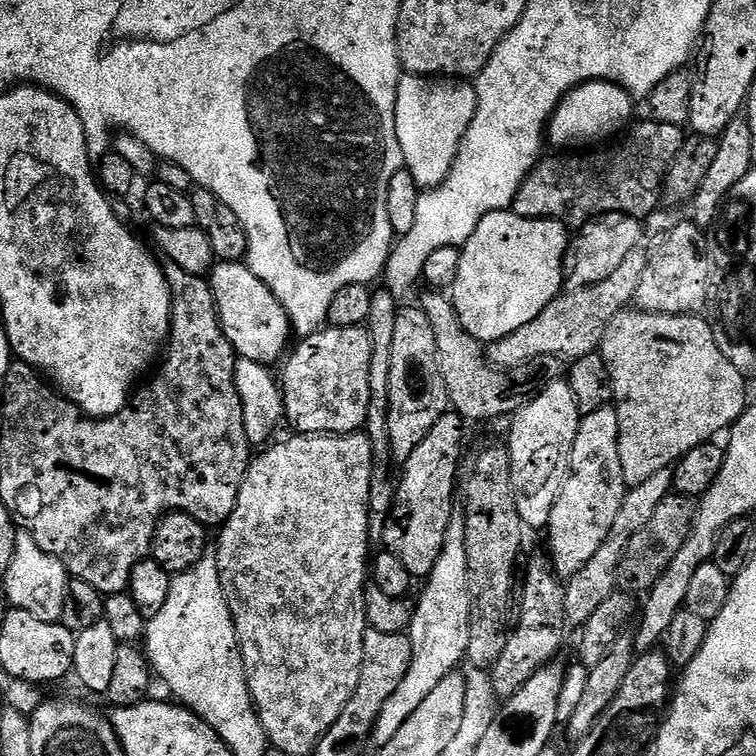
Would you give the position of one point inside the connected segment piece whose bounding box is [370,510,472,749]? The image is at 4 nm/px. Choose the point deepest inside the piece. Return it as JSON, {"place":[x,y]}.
{"place":[439,634]}

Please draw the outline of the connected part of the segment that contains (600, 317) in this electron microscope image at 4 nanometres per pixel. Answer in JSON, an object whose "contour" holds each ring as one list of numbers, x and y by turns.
{"contour":[[641,246,630,250,622,261,622,266,597,284,576,286,573,292,561,291,555,300,534,318,534,322,526,322,522,330,514,330,514,334,506,334,506,338,498,338,487,345,486,355,493,368,511,370,520,368,526,362,543,356,558,356,571,362,586,354,597,351,602,342,602,334,606,334,606,326,614,322,618,313,625,311,635,301,638,282,642,282,642,274,648,265,649,249]]}

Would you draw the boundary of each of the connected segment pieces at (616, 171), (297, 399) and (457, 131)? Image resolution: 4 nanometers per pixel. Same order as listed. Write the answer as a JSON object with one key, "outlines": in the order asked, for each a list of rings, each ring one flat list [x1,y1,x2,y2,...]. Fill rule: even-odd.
{"outlines":[[[651,118,635,124,595,150,545,155,520,184,511,211,531,220,559,220,572,230,612,212,643,221,661,207,664,179,685,142,686,132,681,125]],[[321,327,287,353,282,391,284,415,305,436,341,436,361,431,370,406,372,339,367,327],[296,348,296,349,295,349]],[[401,75,396,91,396,129,398,146,402,150,402,164,414,174,414,182,422,190,436,188,450,174,462,138,476,113,476,90,464,78,433,78,430,76]]]}

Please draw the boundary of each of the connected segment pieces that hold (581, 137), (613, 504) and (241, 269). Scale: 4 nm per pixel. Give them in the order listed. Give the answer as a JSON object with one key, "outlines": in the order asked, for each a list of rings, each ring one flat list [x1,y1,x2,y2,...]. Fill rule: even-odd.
{"outlines":[[[590,80,587,84,579,84,565,94,548,121,547,143,551,147,553,144,556,150,584,150,611,141,629,127,633,119,632,104,634,97,609,80]],[[612,406,594,410,594,414,583,417,578,426,570,453,572,473,556,492,546,529,547,551,556,575,561,578,578,574,578,570,598,554,598,546,606,542,606,534,610,534,610,526,614,526,614,518,618,518,618,510,622,510,626,478,622,474,622,458,618,458,619,437,618,414]],[[220,262,210,273,212,293,216,299,216,314,226,338,232,343,239,359,272,366,289,351,288,339,293,339,292,321,278,298,252,273,244,262]]]}

